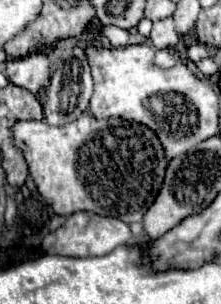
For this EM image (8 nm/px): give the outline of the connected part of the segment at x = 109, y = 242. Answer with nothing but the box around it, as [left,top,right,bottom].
[41,212,133,258]

